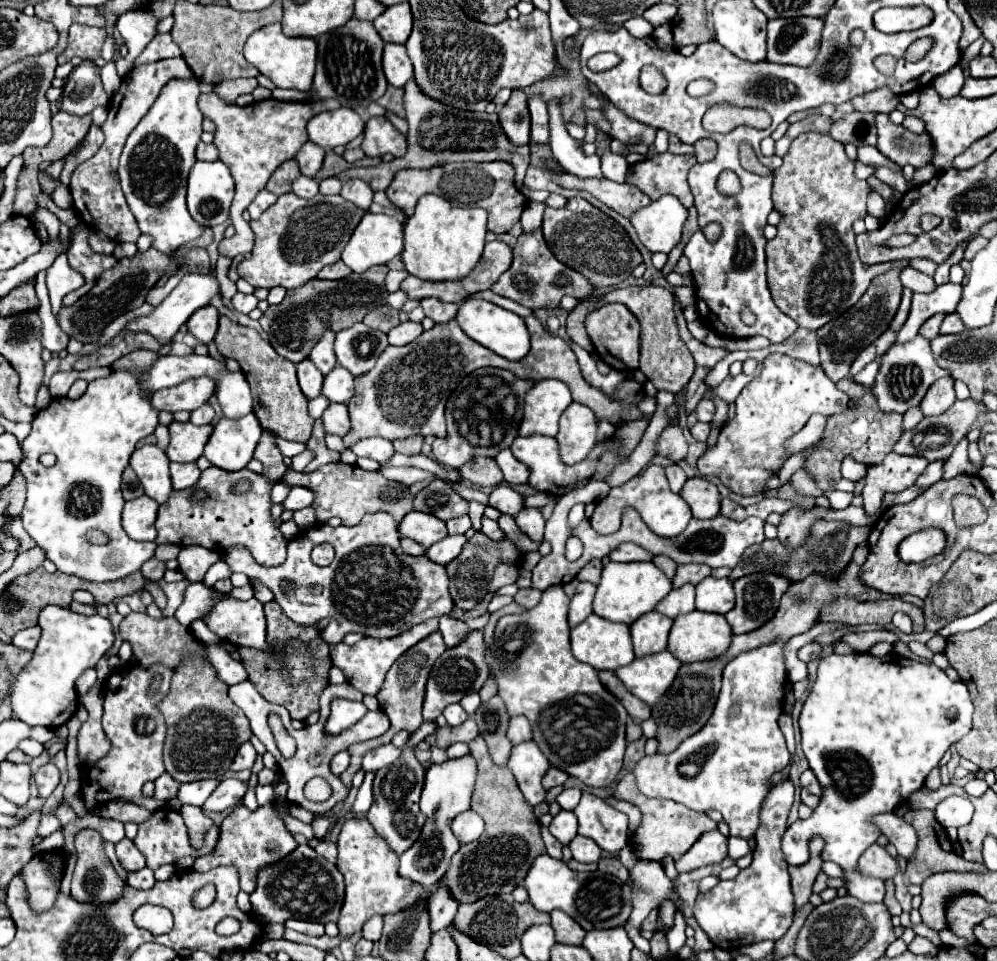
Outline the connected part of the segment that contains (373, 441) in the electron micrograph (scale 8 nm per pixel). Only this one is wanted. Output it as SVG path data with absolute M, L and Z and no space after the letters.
M370 437L370 439L364 439L364 441L358 441L352 451L358 455L358 457L370 457L374 461L378 461L380 465L388 463L394 455L394 447L392 447L392 441L388 439L380 439L380 437Z

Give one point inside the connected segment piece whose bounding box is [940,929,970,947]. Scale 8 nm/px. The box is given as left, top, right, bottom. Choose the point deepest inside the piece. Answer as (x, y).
(948, 938)

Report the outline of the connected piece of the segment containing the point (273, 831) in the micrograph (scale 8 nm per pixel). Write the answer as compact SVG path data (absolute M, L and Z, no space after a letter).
M281 773L276 774L273 787L276 795L274 800L258 807L256 811L248 811L244 805L234 807L234 811L220 825L220 835L214 851L206 857L196 859L194 863L196 871L210 871L214 865L236 865L236 869L240 871L241 890L251 894L256 889L258 871L264 869L264 865L274 865L282 861L288 853L292 853L298 847L292 833L286 829L282 815L275 811L276 805L282 805L284 809L290 807L286 798L288 784Z

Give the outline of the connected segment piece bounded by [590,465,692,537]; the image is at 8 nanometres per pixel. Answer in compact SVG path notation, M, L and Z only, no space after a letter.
M650 465L648 469L642 471L642 475L636 475L628 483L610 489L610 493L602 501L596 503L596 511L590 517L592 527L600 535L616 533L620 529L620 517L622 517L624 507L636 507L638 513L642 515L644 523L652 531L656 531L660 537L676 537L678 533L682 533L686 529L686 525L692 519L692 513L690 513L686 501L668 489L668 481L664 477L664 467L660 467L660 465Z

